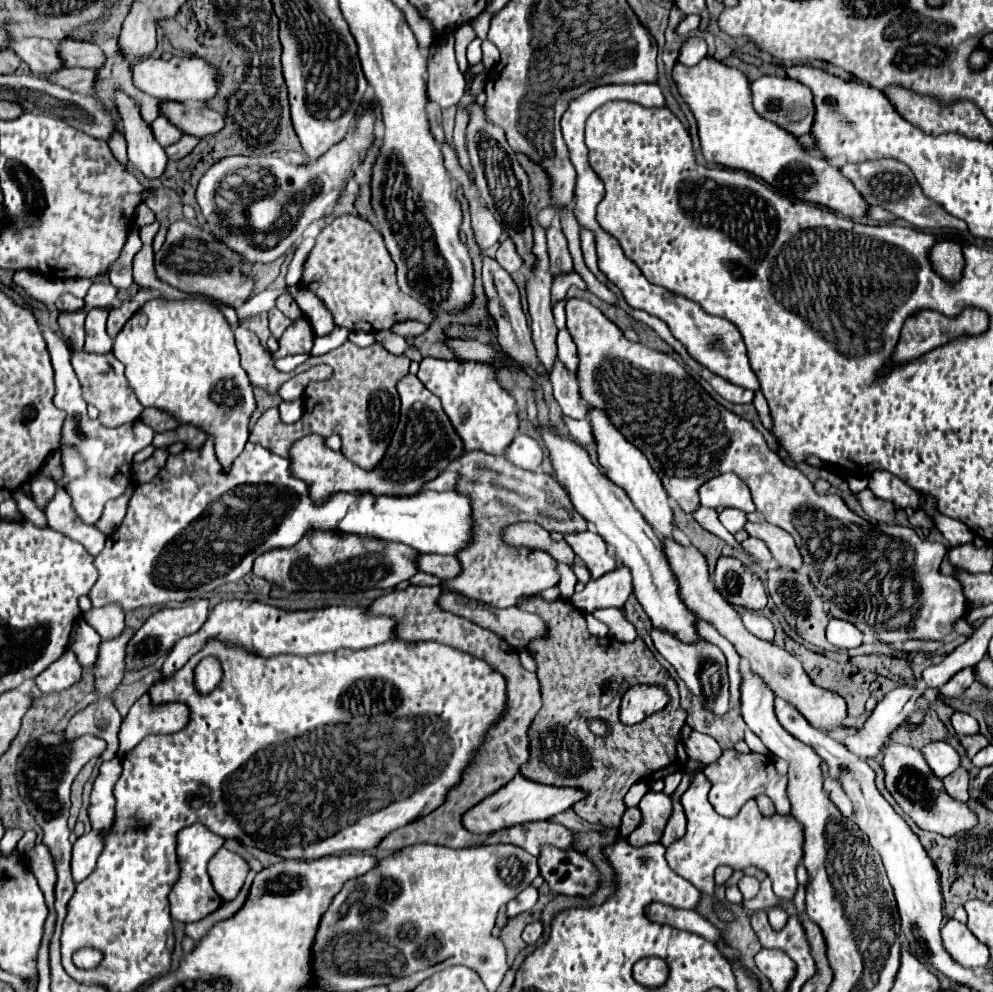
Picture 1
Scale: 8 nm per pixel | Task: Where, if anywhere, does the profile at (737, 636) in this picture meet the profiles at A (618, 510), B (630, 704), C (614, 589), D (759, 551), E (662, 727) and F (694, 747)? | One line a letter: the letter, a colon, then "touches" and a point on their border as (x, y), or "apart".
A: touches (675, 578)
B: apart
C: apart
D: apart
E: apart
F: apart

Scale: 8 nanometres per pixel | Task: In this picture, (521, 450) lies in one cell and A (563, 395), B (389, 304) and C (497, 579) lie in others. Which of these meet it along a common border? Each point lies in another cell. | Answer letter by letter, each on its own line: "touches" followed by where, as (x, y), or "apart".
A: apart
B: apart
C: touches (520, 467)

